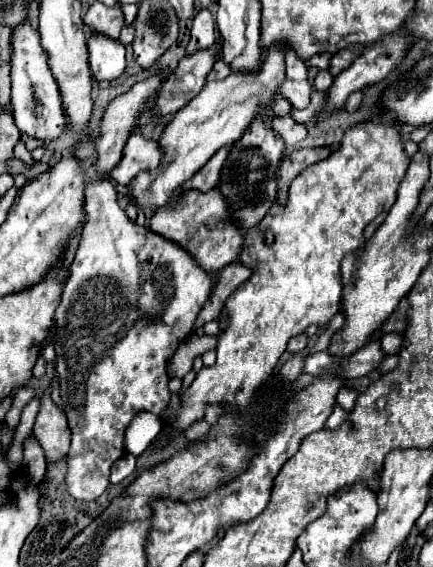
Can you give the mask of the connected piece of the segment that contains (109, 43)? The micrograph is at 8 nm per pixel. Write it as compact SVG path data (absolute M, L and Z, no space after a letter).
M98 33L88 35L88 51L90 51L90 69L96 81L112 81L118 79L126 69L124 45L116 39L108 39Z

